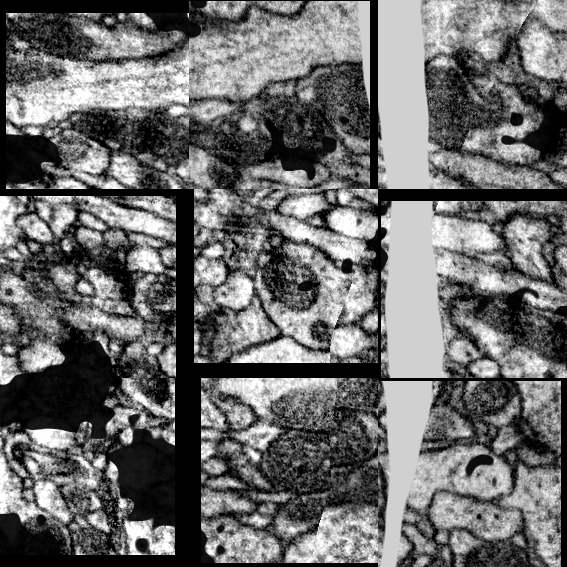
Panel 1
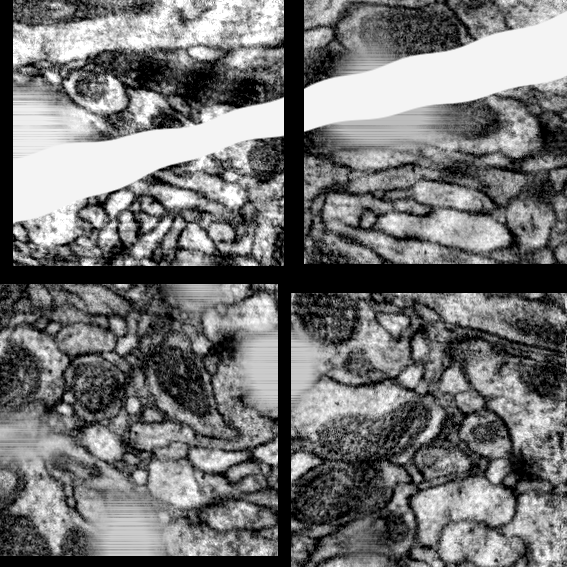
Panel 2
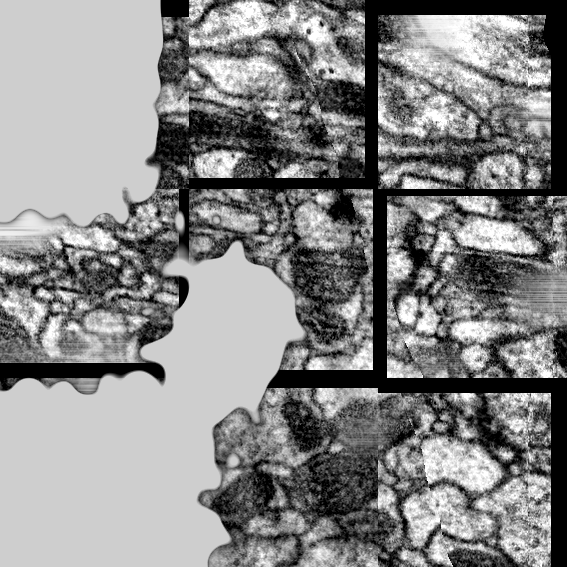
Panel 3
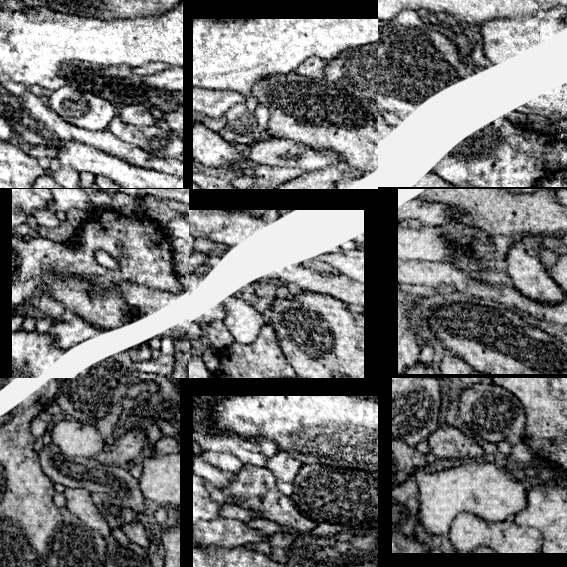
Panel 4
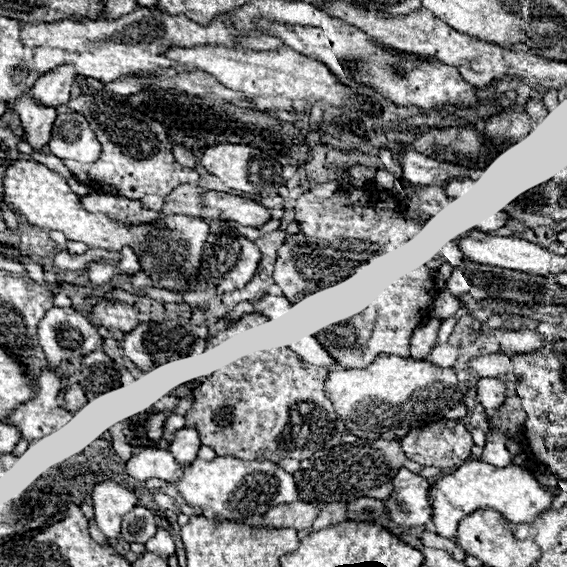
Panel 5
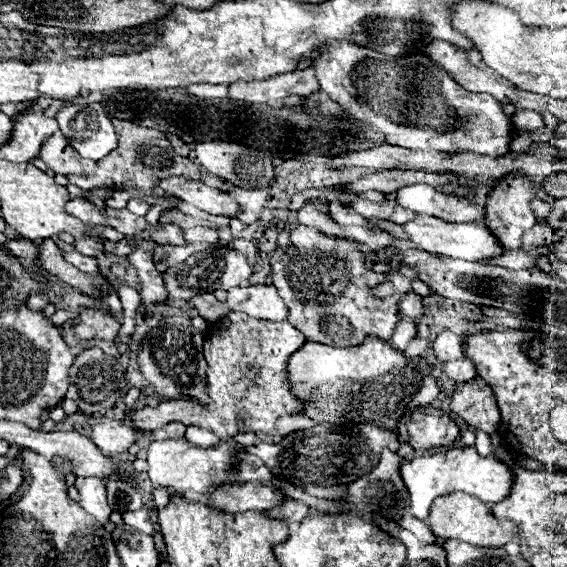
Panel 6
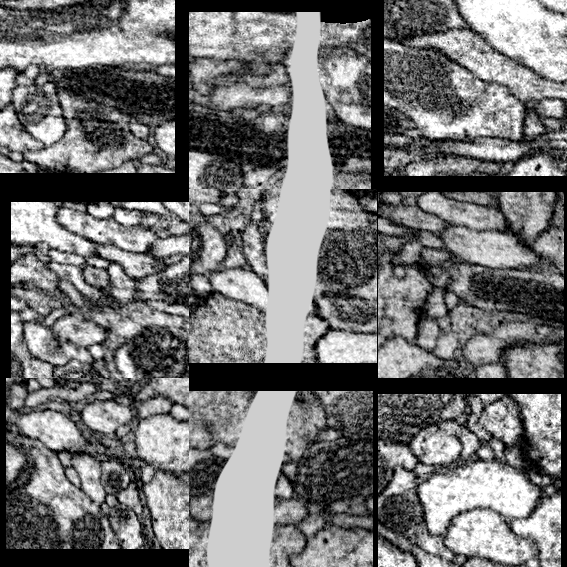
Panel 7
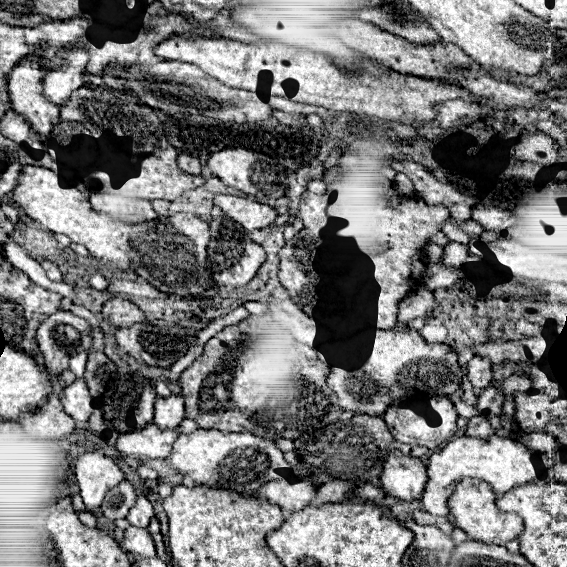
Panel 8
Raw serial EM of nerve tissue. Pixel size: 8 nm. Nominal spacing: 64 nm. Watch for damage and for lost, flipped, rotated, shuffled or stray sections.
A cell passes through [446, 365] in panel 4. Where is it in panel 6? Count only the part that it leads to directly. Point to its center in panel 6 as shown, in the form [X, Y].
[449, 346]

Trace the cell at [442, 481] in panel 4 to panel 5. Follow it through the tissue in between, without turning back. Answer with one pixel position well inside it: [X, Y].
[513, 492]

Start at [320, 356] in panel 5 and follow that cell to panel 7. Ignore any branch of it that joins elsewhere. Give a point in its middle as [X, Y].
[241, 285]

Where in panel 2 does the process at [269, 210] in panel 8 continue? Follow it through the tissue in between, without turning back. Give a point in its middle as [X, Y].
[232, 196]

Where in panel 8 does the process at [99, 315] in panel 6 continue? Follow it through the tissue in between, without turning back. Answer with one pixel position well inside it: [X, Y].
[120, 313]

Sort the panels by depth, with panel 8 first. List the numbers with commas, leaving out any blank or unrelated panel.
8, 5, 3, 7, 6, 2, 1, 4

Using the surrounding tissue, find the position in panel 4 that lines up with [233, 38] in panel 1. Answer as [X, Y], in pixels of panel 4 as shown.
[246, 26]

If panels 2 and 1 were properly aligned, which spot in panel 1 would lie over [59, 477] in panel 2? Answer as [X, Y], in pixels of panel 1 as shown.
[22, 471]

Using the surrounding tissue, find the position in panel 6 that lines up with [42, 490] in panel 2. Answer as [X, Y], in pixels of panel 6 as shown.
[43, 486]

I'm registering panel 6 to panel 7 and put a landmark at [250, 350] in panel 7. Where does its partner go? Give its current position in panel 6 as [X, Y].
[265, 367]

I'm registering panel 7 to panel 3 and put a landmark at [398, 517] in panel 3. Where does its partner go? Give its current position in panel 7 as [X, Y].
[420, 502]

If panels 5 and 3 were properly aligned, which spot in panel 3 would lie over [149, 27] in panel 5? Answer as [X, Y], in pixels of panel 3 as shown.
[169, 61]

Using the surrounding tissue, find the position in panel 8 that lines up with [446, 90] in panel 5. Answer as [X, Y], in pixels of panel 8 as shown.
[466, 122]

